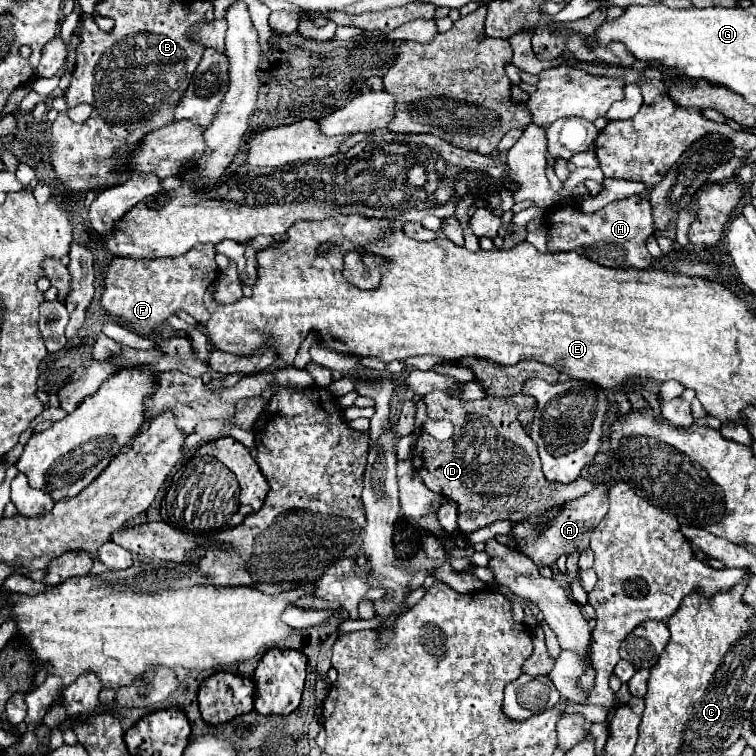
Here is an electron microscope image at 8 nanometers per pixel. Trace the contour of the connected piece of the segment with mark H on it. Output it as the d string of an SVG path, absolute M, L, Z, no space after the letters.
M632 196L624 200L614 200L594 214L580 214L572 206L554 206L548 210L548 226L552 238L548 248L552 252L574 250L602 266L612 268L650 268L652 256L646 250L646 238L654 234L654 220L650 204L642 196Z

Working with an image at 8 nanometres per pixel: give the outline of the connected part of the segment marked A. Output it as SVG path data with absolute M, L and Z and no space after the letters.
M602 484L580 498L564 502L562 506L558 506L558 510L548 510L546 514L536 514L534 518L516 522L508 538L516 544L516 550L528 556L538 568L552 566L562 554L570 556L574 552L584 552L588 548L590 534L602 522L606 510L608 510L608 488L606 484Z

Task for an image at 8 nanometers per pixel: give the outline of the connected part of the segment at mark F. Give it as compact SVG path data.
M202 244L190 248L184 256L176 258L158 258L158 260L128 260L112 258L100 306L116 316L128 330L138 334L152 334L158 326L168 322L176 312L190 314L198 324L206 324L208 310L202 302L206 288L216 280L218 266L214 262L214 244Z

